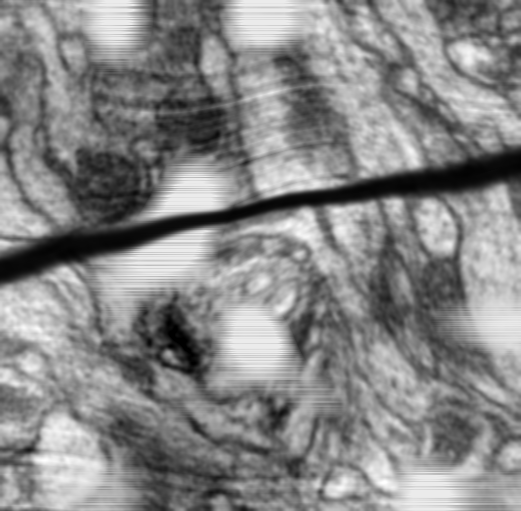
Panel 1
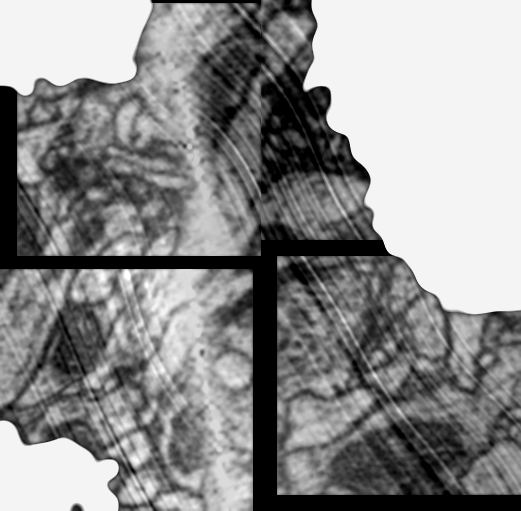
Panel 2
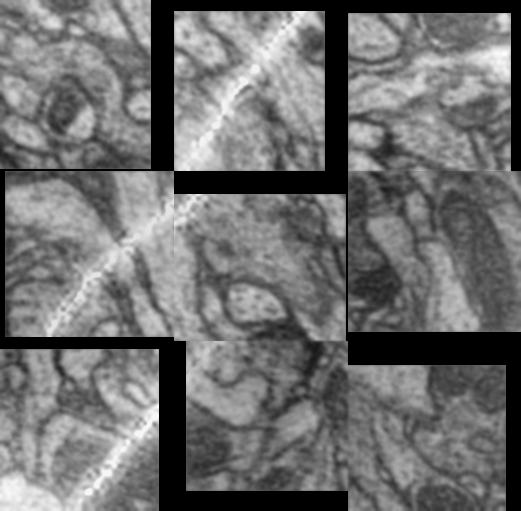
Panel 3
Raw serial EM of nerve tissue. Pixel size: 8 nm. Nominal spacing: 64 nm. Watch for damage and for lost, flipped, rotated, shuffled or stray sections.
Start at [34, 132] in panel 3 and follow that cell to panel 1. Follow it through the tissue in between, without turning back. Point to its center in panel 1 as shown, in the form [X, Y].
[378, 465]

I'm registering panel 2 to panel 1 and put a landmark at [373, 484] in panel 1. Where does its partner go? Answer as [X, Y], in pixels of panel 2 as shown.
[151, 497]

